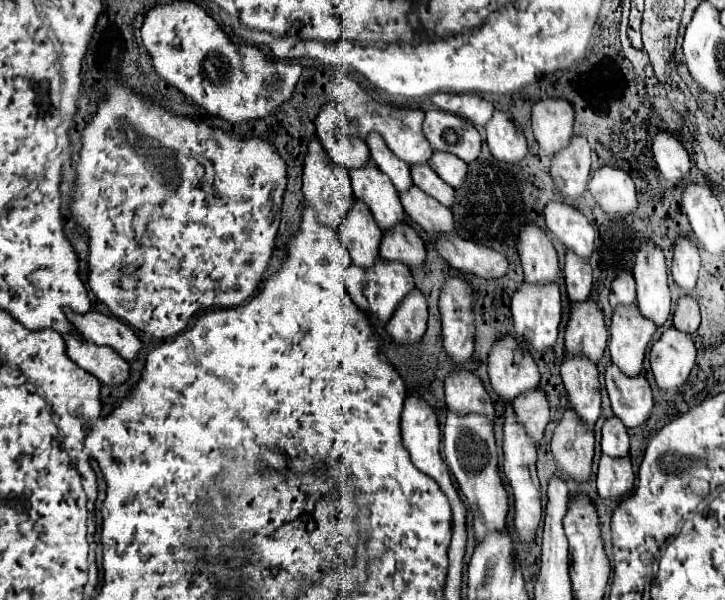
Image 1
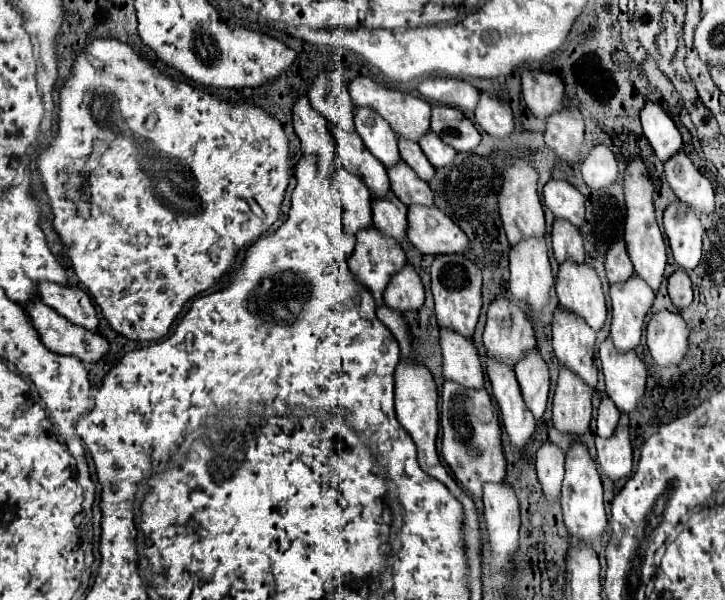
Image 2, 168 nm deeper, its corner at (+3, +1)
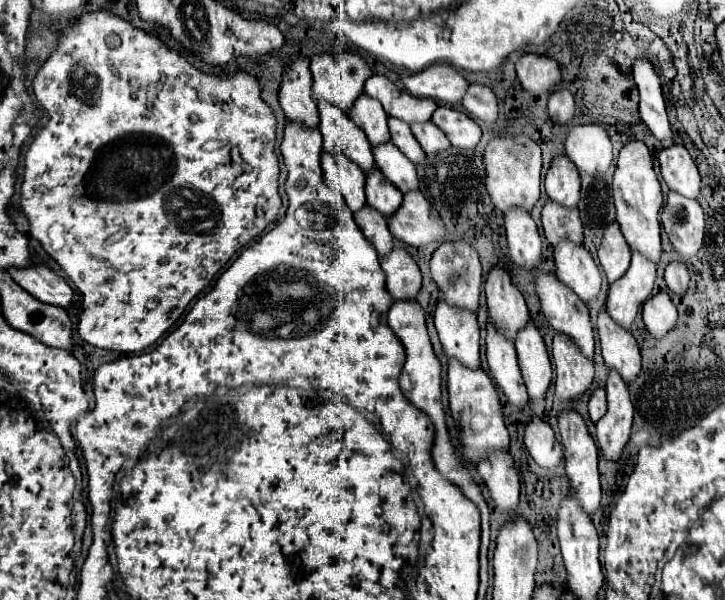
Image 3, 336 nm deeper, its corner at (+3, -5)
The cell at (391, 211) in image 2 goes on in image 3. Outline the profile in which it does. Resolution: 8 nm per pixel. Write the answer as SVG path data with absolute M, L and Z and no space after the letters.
M374 168L366 174L366 202L388 218L402 204L402 192L390 184L378 168Z

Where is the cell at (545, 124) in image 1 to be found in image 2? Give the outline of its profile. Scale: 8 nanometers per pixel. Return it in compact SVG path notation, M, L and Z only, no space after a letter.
M522 70L522 96L530 112L542 120L564 108L564 84L556 74Z

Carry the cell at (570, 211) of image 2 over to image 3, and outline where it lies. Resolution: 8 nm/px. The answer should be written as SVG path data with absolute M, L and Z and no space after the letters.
M556 156L546 172L544 180L548 198L566 206L578 204L580 198L580 174L574 164L564 156Z

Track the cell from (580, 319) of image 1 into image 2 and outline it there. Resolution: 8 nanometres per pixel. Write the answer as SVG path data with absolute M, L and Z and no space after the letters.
M574 262L562 264L556 278L556 292L562 308L582 318L594 332L602 330L606 322L606 302L594 268Z

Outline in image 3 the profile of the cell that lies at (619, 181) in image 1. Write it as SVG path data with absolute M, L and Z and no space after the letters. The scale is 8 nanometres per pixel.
M576 124L566 134L566 154L580 172L602 174L612 164L612 142L600 124Z

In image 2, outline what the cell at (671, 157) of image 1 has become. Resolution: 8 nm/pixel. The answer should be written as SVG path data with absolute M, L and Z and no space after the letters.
M646 102L646 106L640 112L642 120L642 130L646 140L650 142L654 154L658 156L660 162L670 160L670 156L678 154L682 150L682 136L672 122L672 118L660 108L660 104Z

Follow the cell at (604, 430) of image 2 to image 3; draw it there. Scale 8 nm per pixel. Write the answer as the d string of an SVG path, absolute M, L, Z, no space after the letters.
M596 388L588 398L588 412L592 422L598 422L606 414L606 392L604 388Z

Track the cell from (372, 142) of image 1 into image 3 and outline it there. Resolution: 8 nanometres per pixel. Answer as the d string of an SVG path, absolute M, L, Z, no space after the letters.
M366 94L358 96L358 102L348 110L348 116L366 132L372 146L390 142L388 132L388 116L382 110L382 104L376 98L370 98Z

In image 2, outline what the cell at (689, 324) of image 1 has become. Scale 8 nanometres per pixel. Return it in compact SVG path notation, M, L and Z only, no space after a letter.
M676 270L668 280L668 294L676 308L688 308L692 304L692 284L684 270Z

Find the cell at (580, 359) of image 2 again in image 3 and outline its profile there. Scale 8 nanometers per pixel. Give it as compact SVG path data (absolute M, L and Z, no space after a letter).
M536 272L536 292L546 320L556 332L568 334L586 358L594 358L594 334L586 304L554 278L554 272Z

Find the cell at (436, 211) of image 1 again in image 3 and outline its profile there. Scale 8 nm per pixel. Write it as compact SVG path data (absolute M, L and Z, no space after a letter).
M386 142L386 146L372 146L372 154L376 166L400 192L418 190L418 176L414 164L392 142Z

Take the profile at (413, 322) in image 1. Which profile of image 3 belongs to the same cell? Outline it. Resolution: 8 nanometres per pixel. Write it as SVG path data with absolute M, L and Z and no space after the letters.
M400 246L390 250L386 258L380 258L380 266L386 272L386 288L394 296L394 300L416 298L422 276L414 258Z

